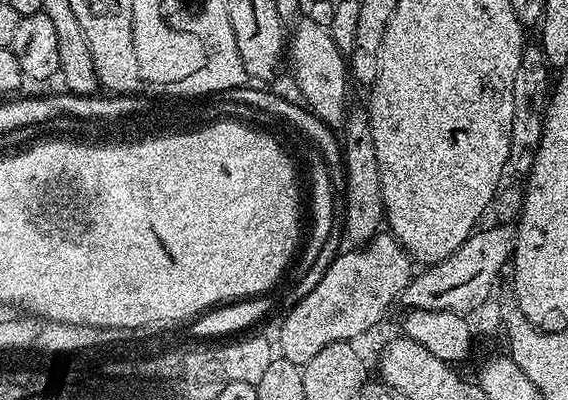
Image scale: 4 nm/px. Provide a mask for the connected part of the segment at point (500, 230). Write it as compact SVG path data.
M496 224L495 227L489 229L479 229L472 232L472 235L459 246L449 258L445 258L439 263L428 266L421 274L419 272L412 276L410 284L404 289L400 295L400 306L404 306L406 310L425 311L425 312L457 312L459 314L468 314L481 306L488 300L492 280L506 268L505 263L510 262L514 254L515 233L514 228L510 224Z

